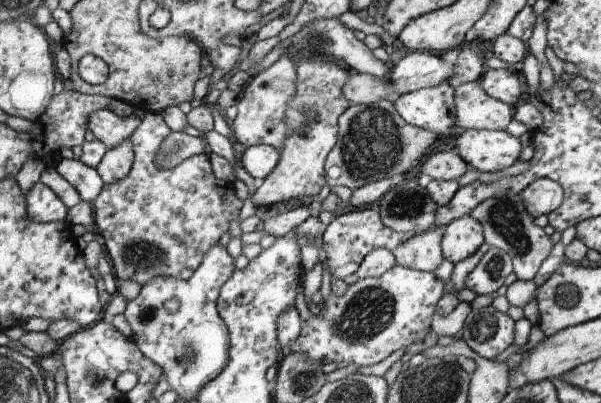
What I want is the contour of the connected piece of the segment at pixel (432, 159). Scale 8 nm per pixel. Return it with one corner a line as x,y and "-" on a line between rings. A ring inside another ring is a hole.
456,152
433,153
423,164
421,174
428,174
434,180
459,179
466,172
468,163

